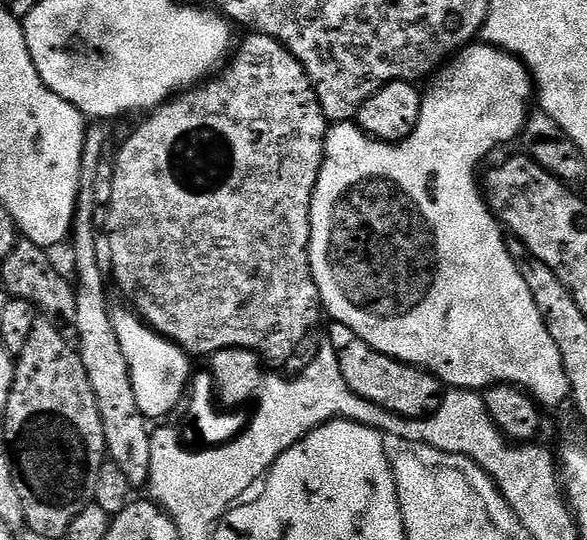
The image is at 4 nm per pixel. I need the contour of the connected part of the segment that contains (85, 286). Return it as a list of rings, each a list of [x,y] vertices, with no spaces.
[[[87,126],[80,161],[78,204],[74,210],[72,243],[74,239],[75,275],[72,275],[72,286],[76,297],[76,350],[84,361],[84,373],[88,373],[88,381],[92,381],[92,393],[96,393],[96,405],[100,409],[100,421],[104,425],[109,462],[115,463],[124,477],[128,477],[131,488],[138,489],[145,488],[150,482],[151,432],[146,431],[148,421],[144,413],[140,413],[140,405],[136,405],[128,361],[124,361],[124,349],[120,349],[120,337],[116,337],[116,329],[112,325],[112,306],[110,307],[110,299],[106,296],[108,275],[104,270],[103,260],[102,263],[98,260],[100,227],[99,224],[98,227],[94,224],[94,214],[98,211],[98,195],[94,192],[94,186],[98,183],[98,170],[102,167],[102,154],[106,151],[106,131],[102,127],[105,126]]]

